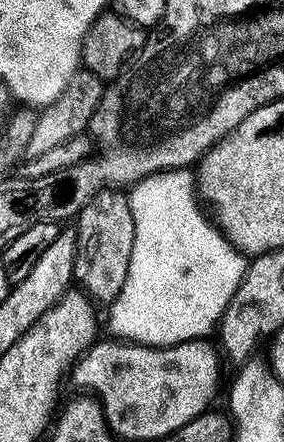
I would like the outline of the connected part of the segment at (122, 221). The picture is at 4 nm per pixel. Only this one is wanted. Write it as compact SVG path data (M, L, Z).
M117 188L99 191L77 214L75 233L77 251L73 276L76 285L94 303L113 303L121 297L121 289L127 280L127 268L131 268L131 248L135 248L135 216L131 216L128 197Z

